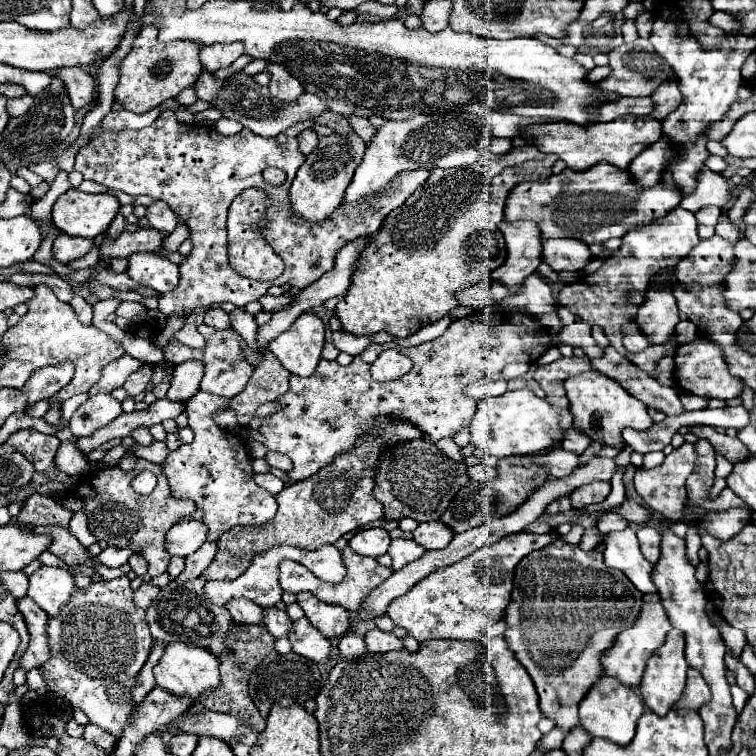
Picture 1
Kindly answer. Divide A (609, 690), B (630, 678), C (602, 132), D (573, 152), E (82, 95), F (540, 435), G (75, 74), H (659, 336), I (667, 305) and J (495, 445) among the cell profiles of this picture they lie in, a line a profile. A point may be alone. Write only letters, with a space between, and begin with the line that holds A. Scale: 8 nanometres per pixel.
A
B
C D
E G
F J
H I

